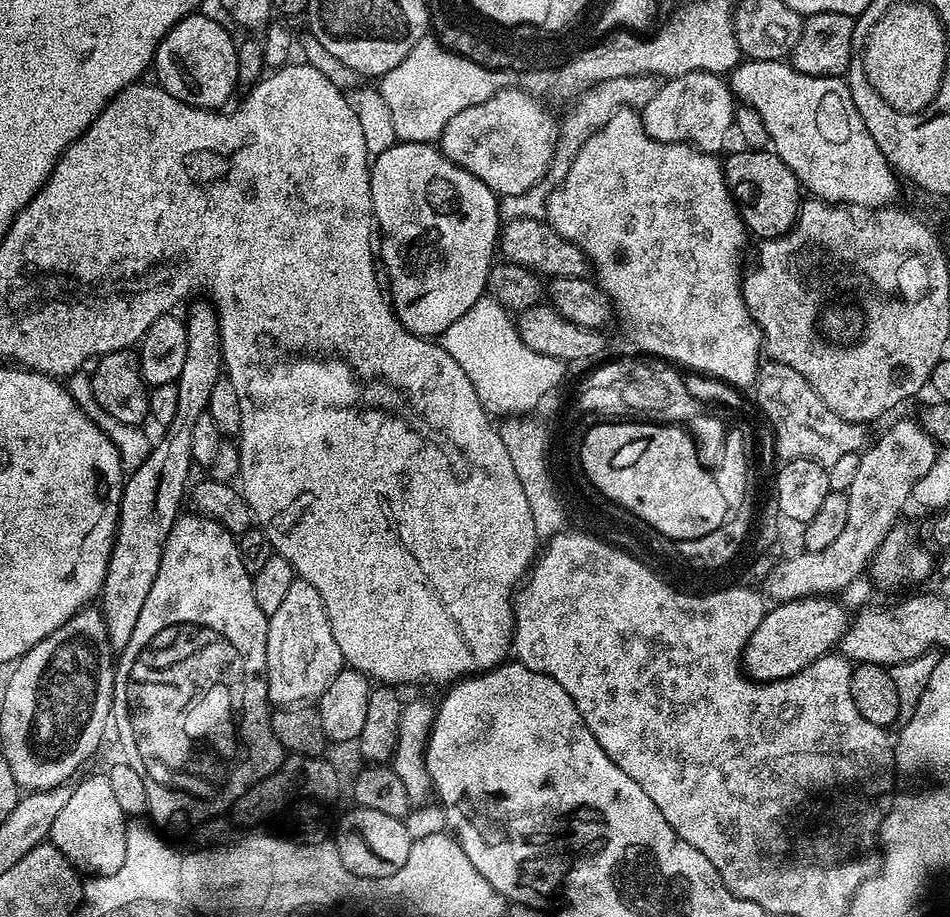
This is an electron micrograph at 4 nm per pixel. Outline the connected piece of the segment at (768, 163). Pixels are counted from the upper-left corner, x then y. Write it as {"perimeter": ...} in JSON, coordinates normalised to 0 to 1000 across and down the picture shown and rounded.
{"perimeter":[[[778,164],[767,174],[761,176],[762,197],[771,208],[783,248],[793,258],[800,262],[814,262],[828,257],[838,244],[844,221],[842,195],[834,189],[832,181],[823,177],[812,164]]]}

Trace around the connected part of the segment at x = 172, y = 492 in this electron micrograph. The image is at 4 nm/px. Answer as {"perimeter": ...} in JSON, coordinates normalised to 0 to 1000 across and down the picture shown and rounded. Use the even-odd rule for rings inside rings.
{"perimeter":[[[218,330],[206,333],[196,345],[196,391],[192,408],[185,413],[187,425],[187,447],[183,456],[172,468],[173,471],[160,486],[160,493],[132,522],[131,538],[126,544],[126,564],[122,570],[122,590],[116,604],[109,640],[103,651],[107,660],[112,687],[116,691],[119,708],[128,709],[141,691],[145,670],[149,670],[166,617],[171,617],[171,600],[175,600],[175,587],[183,569],[192,561],[189,549],[195,549],[196,533],[199,531],[198,518],[204,514],[200,495],[200,477],[204,473],[204,460],[216,453],[224,422],[236,406],[236,383],[232,376],[232,352],[226,337]]]}

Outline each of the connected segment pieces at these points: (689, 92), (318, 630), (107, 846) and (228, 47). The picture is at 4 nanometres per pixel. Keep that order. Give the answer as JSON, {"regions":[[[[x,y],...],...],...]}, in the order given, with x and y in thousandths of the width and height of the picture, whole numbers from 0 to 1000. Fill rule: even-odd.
{"regions":[[[[728,79],[700,86],[695,99],[676,119],[678,141],[684,150],[698,157],[727,157],[739,166],[761,167],[766,144],[772,143],[776,115],[773,112],[767,88],[753,79]]],[[[312,631],[305,639],[305,648],[301,648],[301,652],[297,655],[297,661],[293,661],[293,665],[288,665],[288,670],[282,674],[282,690],[280,691],[280,726],[282,727],[282,762],[291,770],[320,770],[325,766],[336,764],[339,757],[343,757],[343,748],[347,748],[347,744],[352,744],[352,739],[356,739],[356,735],[364,726],[364,721],[360,709],[356,709],[356,700],[352,700],[352,690],[347,687],[347,674],[341,664],[339,652],[335,648],[335,643],[331,639],[326,639],[326,635],[318,631]]],[[[114,845],[93,846],[77,858],[69,879],[61,888],[57,901],[53,901],[53,919],[65,927],[85,952],[115,955],[128,949],[133,940],[136,897],[136,891],[124,880],[124,869],[120,867]]],[[[203,15],[189,22],[171,41],[162,62],[163,86],[183,107],[205,118],[232,120],[249,99],[249,45],[227,22]]]]}

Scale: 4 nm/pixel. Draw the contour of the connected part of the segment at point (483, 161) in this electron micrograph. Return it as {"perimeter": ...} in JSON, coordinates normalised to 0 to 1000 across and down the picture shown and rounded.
{"perimeter":[[[542,94],[533,95],[512,111],[503,111],[503,116],[491,116],[491,120],[478,124],[463,147],[461,160],[469,172],[474,172],[474,177],[486,181],[499,190],[499,194],[512,198],[512,203],[516,203],[523,215],[549,212],[562,204],[576,190],[576,182],[579,181],[587,135],[584,130],[581,132],[577,120],[576,112],[560,106],[556,100]]]}

